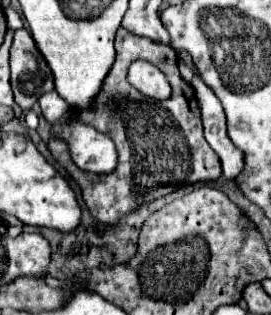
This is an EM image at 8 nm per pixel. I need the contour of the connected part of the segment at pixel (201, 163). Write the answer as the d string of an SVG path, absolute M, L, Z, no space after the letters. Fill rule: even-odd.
M122 27L116 33L114 47L116 51L114 66L110 74L104 78L92 106L86 110L82 108L72 110L82 124L92 126L114 140L118 152L116 170L110 174L92 174L80 170L70 160L70 150L62 140L50 138L48 144L56 162L78 182L82 198L92 218L106 226L120 222L122 218L138 210L142 204L168 196L180 190L182 186L192 186L196 182L212 182L218 180L218 176L222 174L220 160L204 138L200 108L194 90L190 88L190 84L182 80L178 72L176 50L168 44L160 44L130 34ZM136 60L146 60L166 74L172 86L172 96L168 100L146 98L126 80L128 66Z

